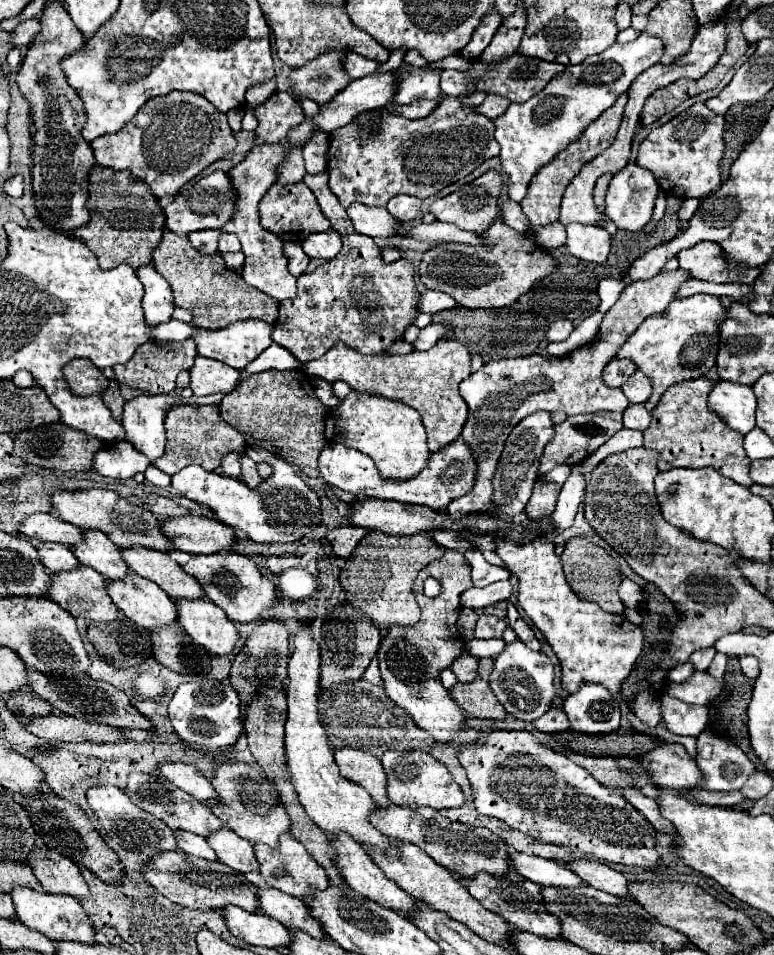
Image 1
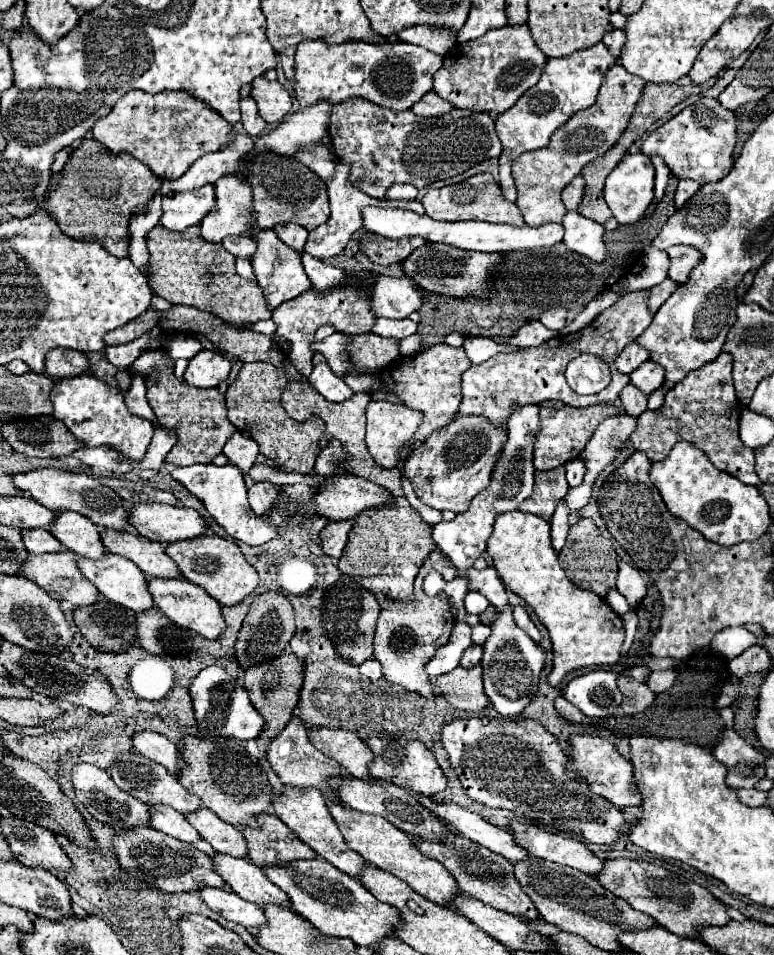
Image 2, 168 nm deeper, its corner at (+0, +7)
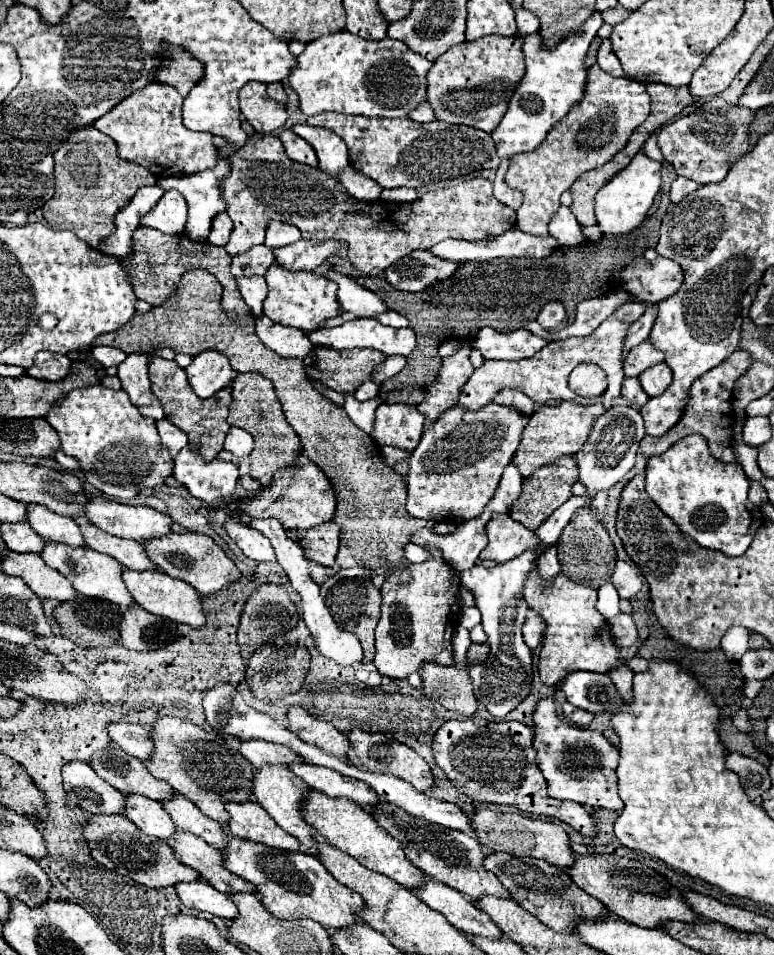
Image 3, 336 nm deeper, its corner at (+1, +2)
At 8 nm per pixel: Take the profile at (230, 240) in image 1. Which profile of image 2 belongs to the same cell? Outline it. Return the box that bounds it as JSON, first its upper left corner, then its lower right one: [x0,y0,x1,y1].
[222,235,256,259]

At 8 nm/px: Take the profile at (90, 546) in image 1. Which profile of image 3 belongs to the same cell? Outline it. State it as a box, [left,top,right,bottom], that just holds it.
[27,504,85,546]

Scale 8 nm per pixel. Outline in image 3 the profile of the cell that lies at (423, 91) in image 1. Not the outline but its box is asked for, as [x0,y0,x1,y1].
[289,30,433,118]

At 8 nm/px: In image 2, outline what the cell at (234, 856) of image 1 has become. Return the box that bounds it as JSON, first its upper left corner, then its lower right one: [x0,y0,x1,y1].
[186,807,248,857]

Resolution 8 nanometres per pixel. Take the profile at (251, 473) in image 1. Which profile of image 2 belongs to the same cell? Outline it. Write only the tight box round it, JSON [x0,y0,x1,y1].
[248,483,278,517]

